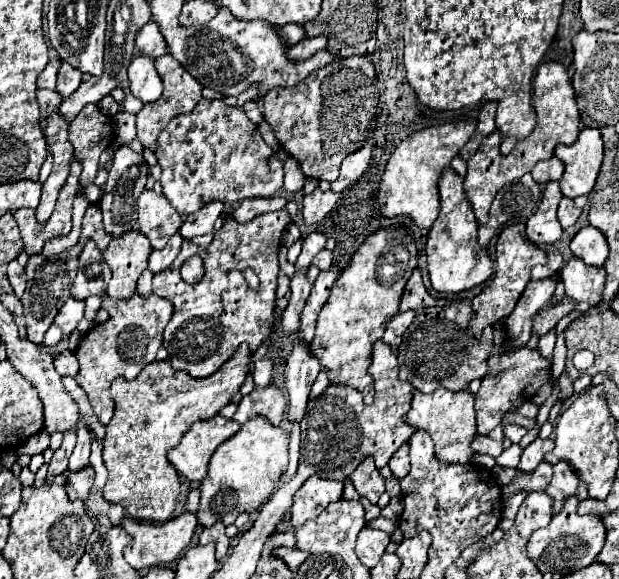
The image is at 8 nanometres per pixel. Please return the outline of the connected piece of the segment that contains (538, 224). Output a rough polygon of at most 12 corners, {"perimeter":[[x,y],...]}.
{"perimeter":[[548,183],[538,211],[526,223],[532,243],[562,237],[556,209],[562,193]]}

